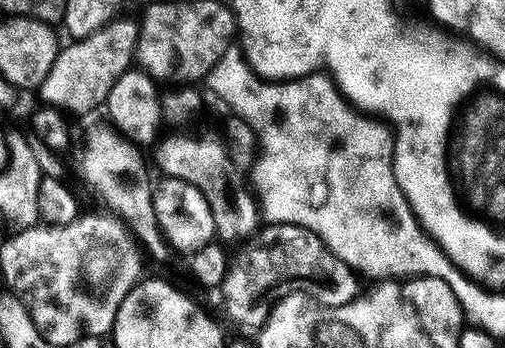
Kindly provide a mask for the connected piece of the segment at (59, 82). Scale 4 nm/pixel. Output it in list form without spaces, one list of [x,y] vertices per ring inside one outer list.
[[[125,16],[119,17],[113,22],[109,22],[104,28],[100,28],[96,32],[92,32],[92,36],[87,38],[79,38],[71,41],[71,46],[63,45],[58,51],[56,60],[52,64],[52,72],[48,72],[48,76],[44,80],[44,84],[40,87],[40,95],[47,107],[56,111],[61,111],[63,115],[70,114],[86,114],[89,110],[94,110],[105,103],[108,92],[112,92],[112,84],[116,84],[116,80],[125,72],[131,69],[132,63],[135,61],[138,53],[138,28],[139,23],[134,22]]]

